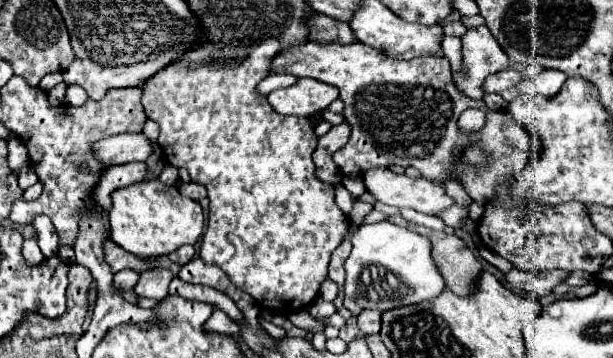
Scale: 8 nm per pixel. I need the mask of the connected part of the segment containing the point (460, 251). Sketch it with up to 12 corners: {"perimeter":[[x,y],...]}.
{"perimeter":[[388,220],[432,242],[440,274],[456,296],[476,292],[482,266],[456,234]]}

